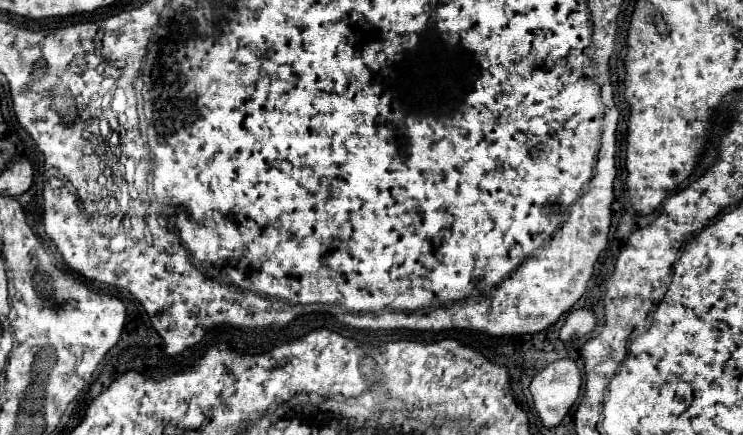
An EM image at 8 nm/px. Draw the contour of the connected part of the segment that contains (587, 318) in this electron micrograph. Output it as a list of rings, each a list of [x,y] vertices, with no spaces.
[[[573,310],[567,316],[565,326],[559,332],[559,338],[561,338],[561,342],[573,342],[573,340],[589,334],[595,328],[595,324],[597,324],[597,320],[595,320],[593,312],[589,312],[589,310]]]

